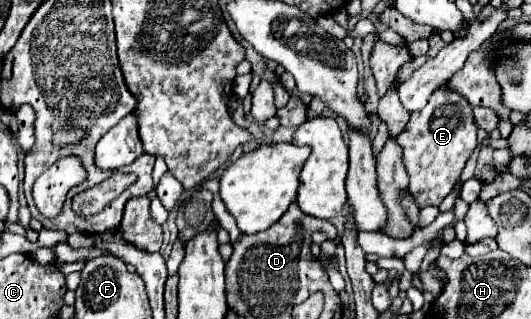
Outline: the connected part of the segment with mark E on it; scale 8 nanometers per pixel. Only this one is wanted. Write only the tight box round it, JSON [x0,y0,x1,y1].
[398,86,478,208]

